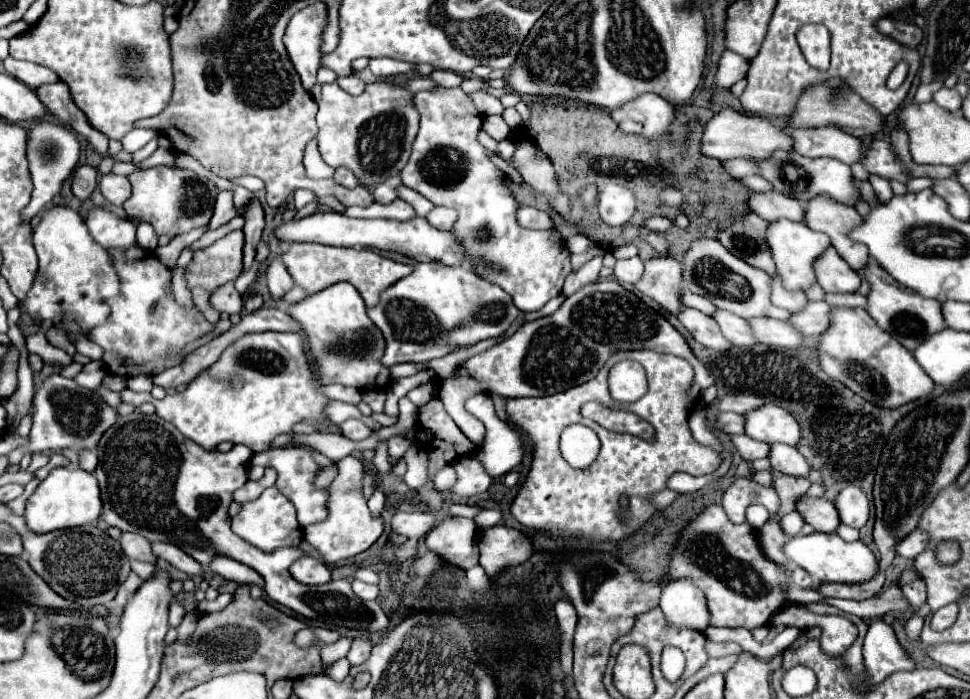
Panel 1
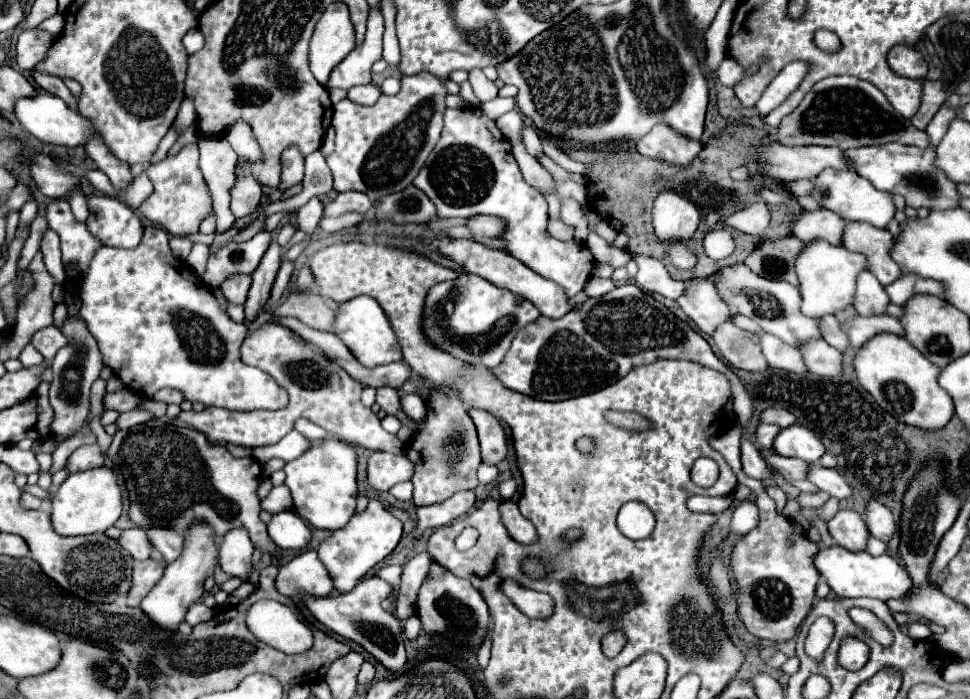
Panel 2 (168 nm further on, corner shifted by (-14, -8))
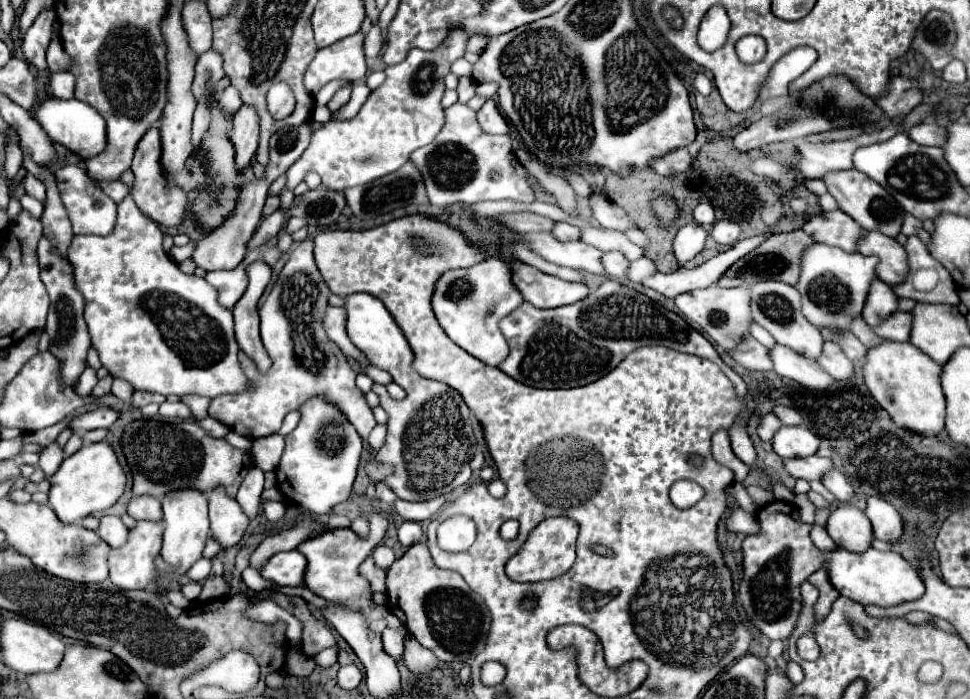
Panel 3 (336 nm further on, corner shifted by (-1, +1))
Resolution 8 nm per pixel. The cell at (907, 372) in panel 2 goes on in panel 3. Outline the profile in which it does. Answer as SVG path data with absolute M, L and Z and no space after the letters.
M883 341L865 355L863 379L875 401L897 425L923 435L935 435L945 427L945 397L939 383L941 365L915 349L909 341Z

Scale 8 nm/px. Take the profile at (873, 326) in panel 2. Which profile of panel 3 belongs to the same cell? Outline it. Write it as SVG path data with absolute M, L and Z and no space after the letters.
M895 311L885 321L881 321L877 327L871 327L871 331L883 339L909 341L909 325L911 325L911 313Z

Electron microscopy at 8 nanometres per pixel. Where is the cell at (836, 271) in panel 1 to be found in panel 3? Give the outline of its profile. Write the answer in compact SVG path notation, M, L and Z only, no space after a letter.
M873 279L867 291L867 299L865 299L861 317L867 321L867 325L877 325L879 321L883 321L883 317L887 317L887 313L895 309L897 309L897 297L893 289L887 283Z

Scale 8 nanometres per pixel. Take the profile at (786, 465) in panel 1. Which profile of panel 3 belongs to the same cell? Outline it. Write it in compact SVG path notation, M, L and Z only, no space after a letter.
M831 469L821 477L821 483L825 485L825 489L829 489L841 503L849 501L853 497L853 487L849 485L847 477L839 471L839 469Z

